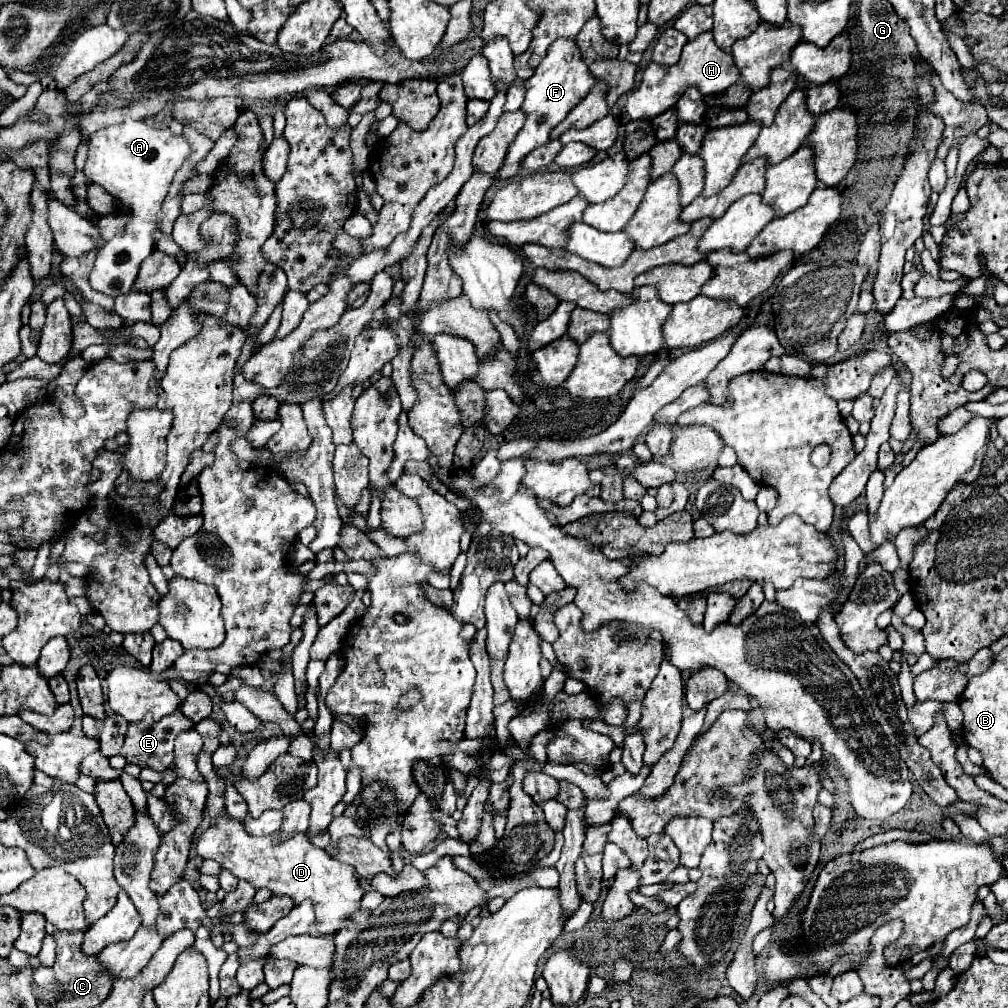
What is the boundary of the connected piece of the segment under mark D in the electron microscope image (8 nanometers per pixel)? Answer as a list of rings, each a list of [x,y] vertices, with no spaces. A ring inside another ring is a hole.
[[[222,812],[214,818],[214,824],[208,826],[206,832],[202,832],[196,840],[196,854],[202,858],[216,860],[222,868],[230,870],[234,876],[244,878],[248,882],[254,882],[256,888],[270,888],[274,894],[288,894],[294,898],[296,904],[300,904],[304,898],[310,898],[316,906],[316,920],[320,922],[320,934],[334,934],[346,926],[346,918],[358,910],[362,888],[354,874],[354,868],[348,864],[342,864],[334,858],[330,858],[322,848],[316,848],[308,842],[306,834],[294,834],[288,840],[280,840],[280,830],[266,834],[266,836],[252,836],[246,834],[244,820],[230,816],[228,812]]]

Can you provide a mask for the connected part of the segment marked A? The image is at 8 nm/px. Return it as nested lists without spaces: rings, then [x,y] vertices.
[[[124,118],[122,124],[114,124],[94,132],[88,142],[88,160],[84,166],[86,178],[106,188],[112,198],[126,206],[128,222],[122,234],[108,240],[96,254],[88,282],[94,290],[116,298],[132,290],[140,264],[154,252],[152,234],[162,220],[162,202],[168,194],[176,170],[188,160],[192,146],[184,136],[176,136],[170,130],[154,130],[142,120]]]

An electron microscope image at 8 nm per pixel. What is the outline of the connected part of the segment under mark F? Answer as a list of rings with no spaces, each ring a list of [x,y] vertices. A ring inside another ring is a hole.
[[[558,38],[552,42],[552,46],[548,48],[548,54],[544,56],[544,60],[538,64],[536,72],[532,78],[526,80],[526,98],[522,104],[522,110],[526,112],[526,124],[524,128],[518,132],[518,136],[514,138],[514,142],[508,148],[504,166],[500,168],[498,176],[500,178],[510,178],[514,174],[518,174],[520,170],[520,160],[532,152],[534,148],[546,144],[550,138],[550,130],[568,116],[568,112],[592,90],[592,86],[598,82],[598,78],[594,78],[594,74],[590,72],[588,64],[582,58],[582,52],[576,44],[576,40],[570,38]]]

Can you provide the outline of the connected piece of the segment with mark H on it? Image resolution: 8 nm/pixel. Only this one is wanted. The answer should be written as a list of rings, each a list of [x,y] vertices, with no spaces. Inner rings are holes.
[[[706,32],[706,34],[700,34],[698,38],[686,42],[678,64],[674,64],[674,66],[648,64],[648,68],[642,74],[640,86],[628,94],[626,114],[630,116],[630,120],[656,118],[656,116],[664,114],[666,110],[674,108],[678,98],[690,86],[696,86],[702,96],[708,96],[708,94],[720,94],[736,82],[738,82],[738,68],[734,66],[734,60],[724,50],[718,50],[718,46],[714,46],[712,34]]]

